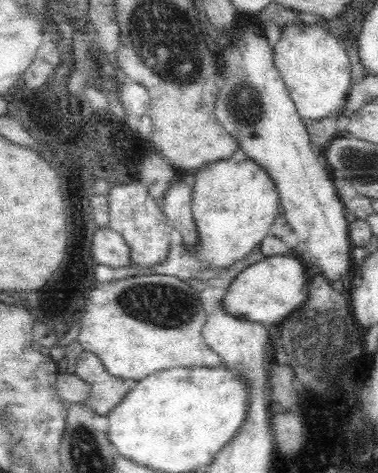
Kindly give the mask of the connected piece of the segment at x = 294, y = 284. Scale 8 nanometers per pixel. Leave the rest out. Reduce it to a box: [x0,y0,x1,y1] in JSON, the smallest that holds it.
[221,256,308,328]

